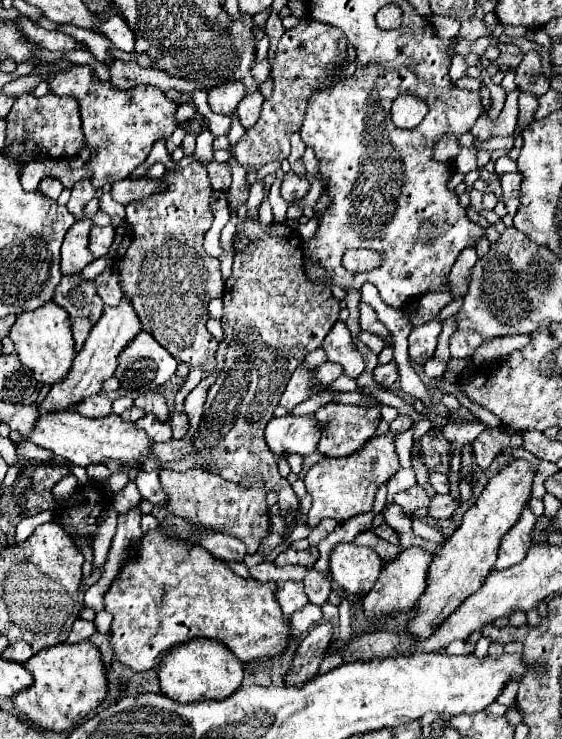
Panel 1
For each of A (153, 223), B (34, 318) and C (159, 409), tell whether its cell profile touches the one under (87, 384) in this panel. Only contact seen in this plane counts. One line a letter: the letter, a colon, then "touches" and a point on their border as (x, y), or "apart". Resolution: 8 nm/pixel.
A: touches (135, 312)
B: touches (68, 372)
C: apart

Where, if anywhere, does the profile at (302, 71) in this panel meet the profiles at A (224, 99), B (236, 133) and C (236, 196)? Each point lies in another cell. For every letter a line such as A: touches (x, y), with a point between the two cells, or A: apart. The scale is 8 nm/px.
A: apart
B: touches (239, 139)
C: touches (238, 162)

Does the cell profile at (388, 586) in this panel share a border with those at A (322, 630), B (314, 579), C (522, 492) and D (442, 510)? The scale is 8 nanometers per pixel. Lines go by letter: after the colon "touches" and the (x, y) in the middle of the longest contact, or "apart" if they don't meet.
A: apart
B: apart
C: touches (426, 581)
D: apart

